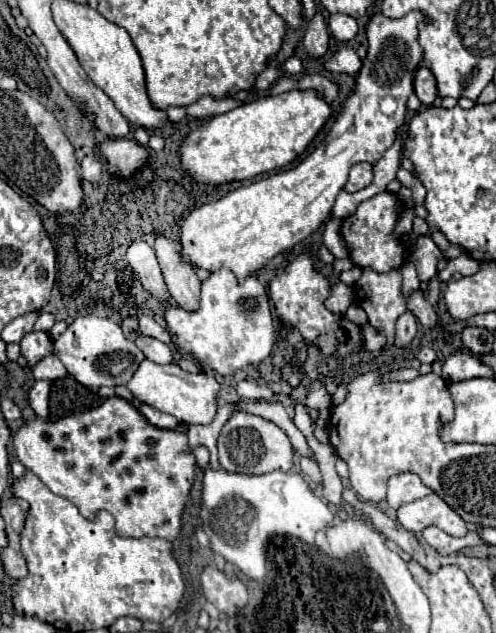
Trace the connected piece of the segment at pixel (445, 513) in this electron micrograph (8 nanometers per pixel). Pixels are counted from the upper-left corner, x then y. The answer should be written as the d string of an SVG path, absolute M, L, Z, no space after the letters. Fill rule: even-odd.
M430 494L426 498L400 506L398 522L406 530L416 532L416 534L432 524L452 536L464 536L468 532L466 522L438 494Z

